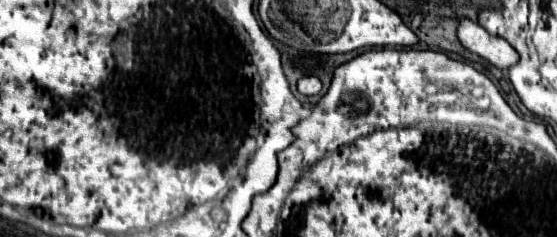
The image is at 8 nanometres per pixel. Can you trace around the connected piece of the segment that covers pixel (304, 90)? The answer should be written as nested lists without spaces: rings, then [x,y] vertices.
[[[304,76],[298,80],[298,92],[304,94],[304,96],[312,96],[312,94],[318,94],[322,90],[322,84],[316,76]]]

